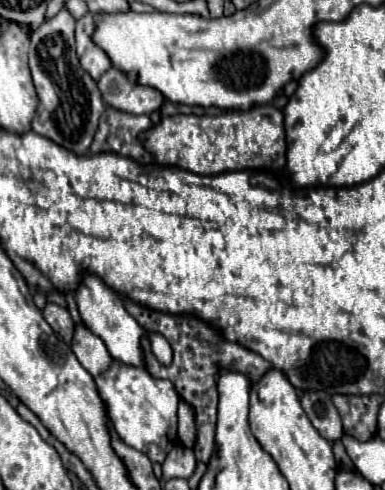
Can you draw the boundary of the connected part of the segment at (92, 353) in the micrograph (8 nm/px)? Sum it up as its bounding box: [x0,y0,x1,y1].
[72,325,112,375]

